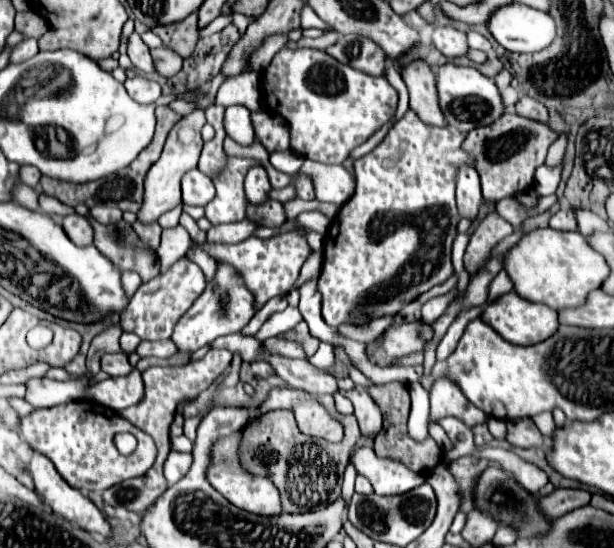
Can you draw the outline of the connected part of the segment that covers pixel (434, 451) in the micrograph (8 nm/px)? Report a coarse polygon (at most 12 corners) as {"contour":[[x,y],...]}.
{"contour":[[400,383],[368,393],[384,417],[376,455],[398,459],[414,471],[440,461],[434,439],[416,443],[406,423],[410,395]]}

